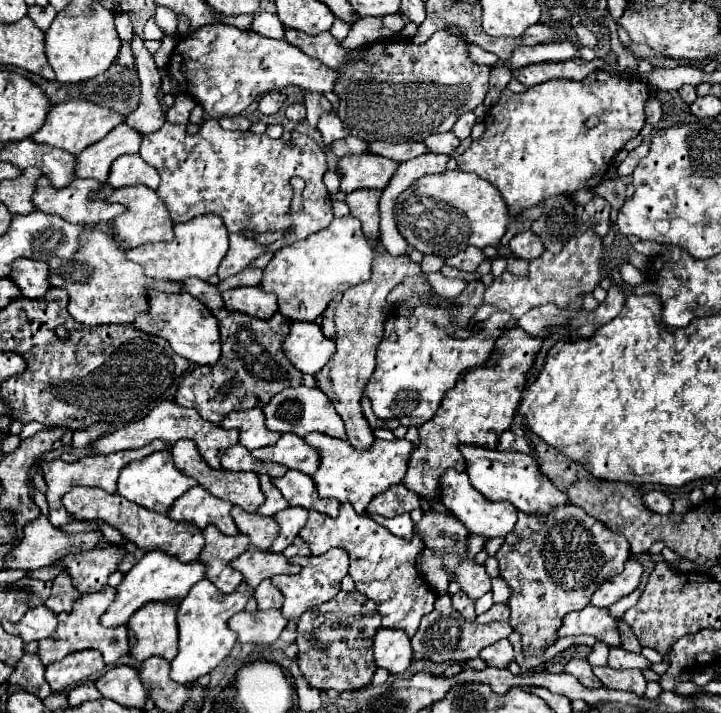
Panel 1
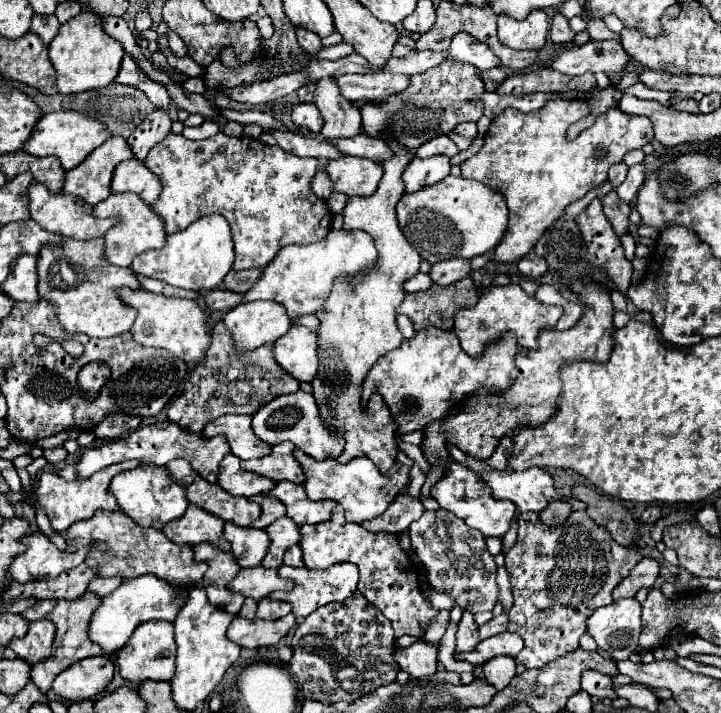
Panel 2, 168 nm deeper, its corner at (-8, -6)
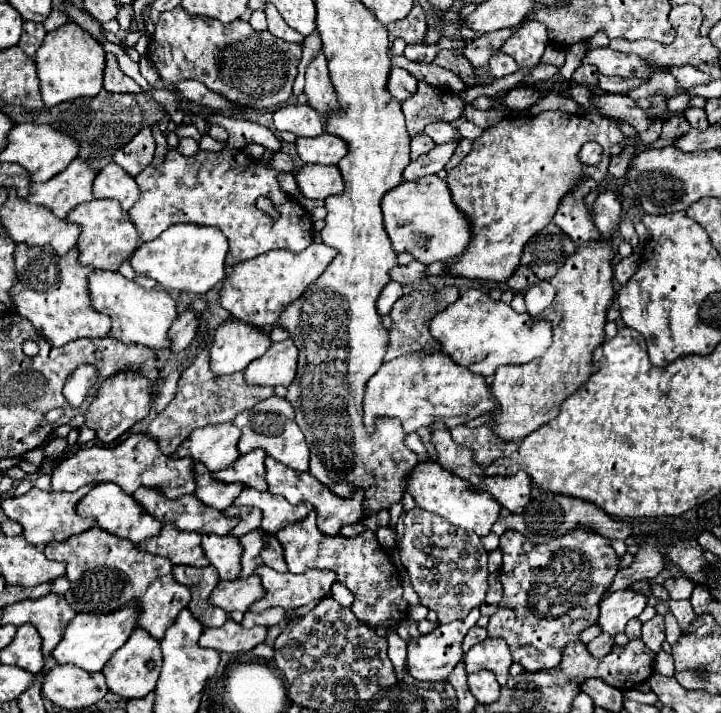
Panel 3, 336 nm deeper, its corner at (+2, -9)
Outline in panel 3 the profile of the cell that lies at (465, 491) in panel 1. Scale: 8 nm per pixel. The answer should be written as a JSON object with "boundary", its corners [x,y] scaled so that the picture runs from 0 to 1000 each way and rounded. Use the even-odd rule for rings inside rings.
{"boundary":[[[585,647],[585,649],[580,649],[569,661],[563,686],[574,697],[580,711],[621,728],[632,739],[641,739],[646,745],[657,745],[666,753],[680,748],[682,736],[688,734],[688,728],[693,722],[693,705],[685,697],[680,697],[680,694],[674,694],[674,691],[669,691],[663,686],[655,686],[652,677],[646,677],[644,672],[638,672],[630,663],[619,661],[605,647]]]}

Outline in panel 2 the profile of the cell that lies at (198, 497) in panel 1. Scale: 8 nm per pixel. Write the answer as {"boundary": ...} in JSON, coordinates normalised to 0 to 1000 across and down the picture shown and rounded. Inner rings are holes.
{"boundary":[[[264,707],[258,721],[230,735],[225,746],[244,763],[272,766],[277,760],[297,760],[308,771],[322,769],[322,763],[311,755],[311,729],[272,707]]]}

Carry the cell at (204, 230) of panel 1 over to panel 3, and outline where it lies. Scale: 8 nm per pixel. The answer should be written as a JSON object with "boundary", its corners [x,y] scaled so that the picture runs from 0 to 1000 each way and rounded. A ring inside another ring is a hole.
{"boundary":[[[241,316],[233,318],[219,335],[197,341],[183,358],[186,380],[208,386],[227,405],[247,405],[258,411],[286,411],[311,391],[311,363],[316,352],[316,335],[300,318]]]}

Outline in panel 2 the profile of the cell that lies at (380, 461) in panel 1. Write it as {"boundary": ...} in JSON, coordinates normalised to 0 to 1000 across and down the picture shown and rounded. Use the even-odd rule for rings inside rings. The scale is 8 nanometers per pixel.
{"boundary":[[[411,631],[411,645],[416,645],[424,665],[422,684],[424,684],[427,698],[430,701],[452,701],[452,698],[466,701],[477,712],[480,729],[497,732],[497,735],[530,721],[538,712],[541,701],[563,684],[566,662],[569,662],[569,656],[555,651],[552,645],[535,665],[530,665],[513,642],[488,642],[483,651],[472,651],[466,642],[438,645],[433,640],[424,640],[419,631]]]}

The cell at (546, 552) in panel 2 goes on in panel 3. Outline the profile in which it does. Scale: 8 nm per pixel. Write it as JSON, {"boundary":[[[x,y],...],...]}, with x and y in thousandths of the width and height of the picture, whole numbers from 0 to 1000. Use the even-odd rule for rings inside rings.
{"boundary":[[[796,742],[779,756],[766,756],[760,762],[738,762],[718,745],[702,745],[693,753],[693,770],[699,776],[699,790],[693,798],[693,818],[699,826],[691,857],[680,865],[677,891],[696,893],[710,916],[710,924],[721,930],[730,941],[757,941],[774,935],[779,924],[779,910],[791,899],[802,899],[804,888],[829,871],[829,846],[835,832],[846,823],[852,806],[857,804],[860,781],[852,776],[843,756],[835,750],[821,750],[821,745]]]}

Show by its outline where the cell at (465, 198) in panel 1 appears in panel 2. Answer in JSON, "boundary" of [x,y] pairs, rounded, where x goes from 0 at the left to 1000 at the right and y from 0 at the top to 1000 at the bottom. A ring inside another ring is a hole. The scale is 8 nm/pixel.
{"boundary":[[[619,247],[602,261],[560,272],[549,289],[555,323],[580,356],[596,370],[624,362],[657,362],[682,353],[699,334],[705,314],[702,281],[693,269],[660,252]]]}

